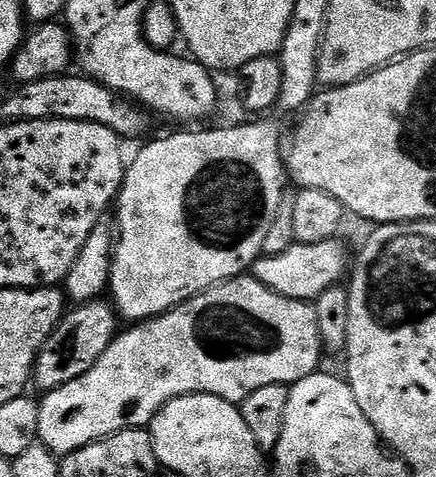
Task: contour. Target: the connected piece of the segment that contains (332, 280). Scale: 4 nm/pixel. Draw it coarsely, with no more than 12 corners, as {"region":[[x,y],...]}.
{"region":[[340,238],[262,255],[252,278],[316,301],[350,270]]}

